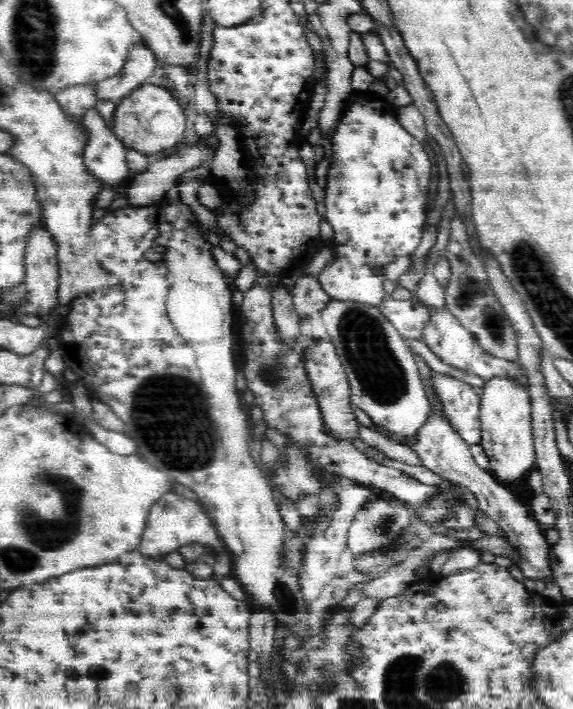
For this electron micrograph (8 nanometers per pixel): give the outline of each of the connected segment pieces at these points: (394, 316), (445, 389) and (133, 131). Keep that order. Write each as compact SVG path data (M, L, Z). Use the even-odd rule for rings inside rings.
M383 299L379 305L382 313L396 326L398 333L406 340L421 340L423 326L429 320L427 308L417 300Z
M432 371L432 390L440 399L449 424L468 445L481 444L479 390L456 376Z
M149 81L128 92L117 103L110 127L127 150L134 150L151 158L178 145L186 130L186 115L164 87Z

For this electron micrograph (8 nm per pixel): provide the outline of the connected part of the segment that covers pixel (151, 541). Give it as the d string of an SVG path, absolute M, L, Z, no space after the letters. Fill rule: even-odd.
M168 491L150 506L146 530L144 530L138 549L144 557L161 558L190 542L201 542L218 548L221 546L218 534L213 520L198 501Z

